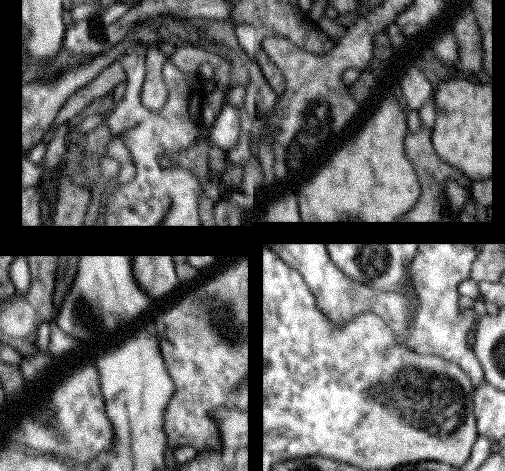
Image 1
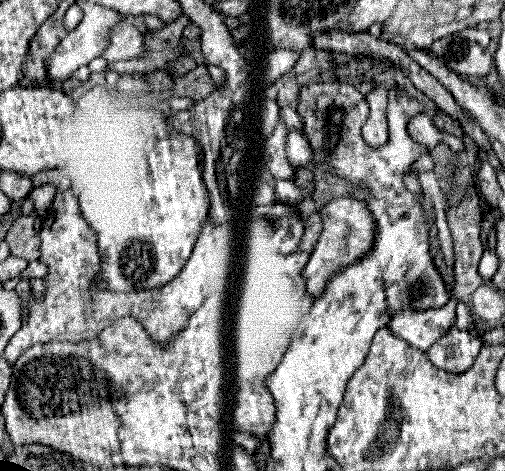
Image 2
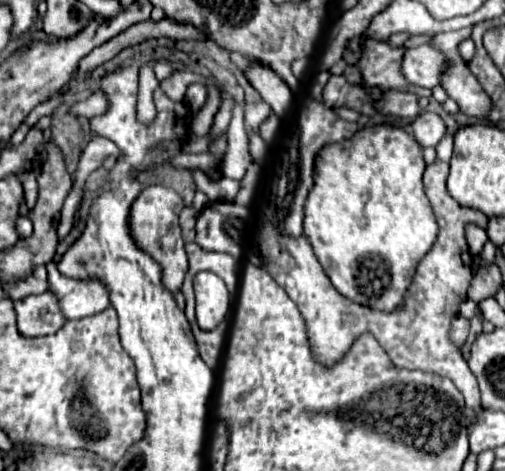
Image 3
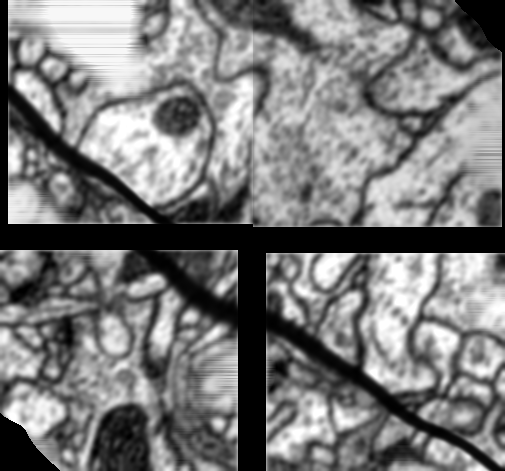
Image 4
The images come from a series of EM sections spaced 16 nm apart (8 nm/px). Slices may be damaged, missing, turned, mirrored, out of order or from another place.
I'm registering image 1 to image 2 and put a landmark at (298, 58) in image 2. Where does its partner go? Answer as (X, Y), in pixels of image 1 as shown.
(236, 32)

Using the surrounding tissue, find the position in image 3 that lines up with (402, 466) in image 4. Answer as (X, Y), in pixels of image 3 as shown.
(23, 155)

